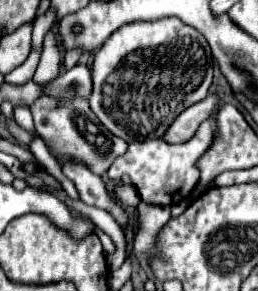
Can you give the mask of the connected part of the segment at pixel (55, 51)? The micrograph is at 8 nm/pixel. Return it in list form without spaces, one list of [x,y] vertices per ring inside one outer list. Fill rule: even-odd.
[[[49,30],[43,40],[43,54],[41,54],[33,80],[37,80],[37,84],[45,86],[45,84],[49,84],[49,80],[55,80],[59,74],[61,74],[61,54],[59,54],[59,46],[57,46],[57,34],[55,34],[55,30]]]

